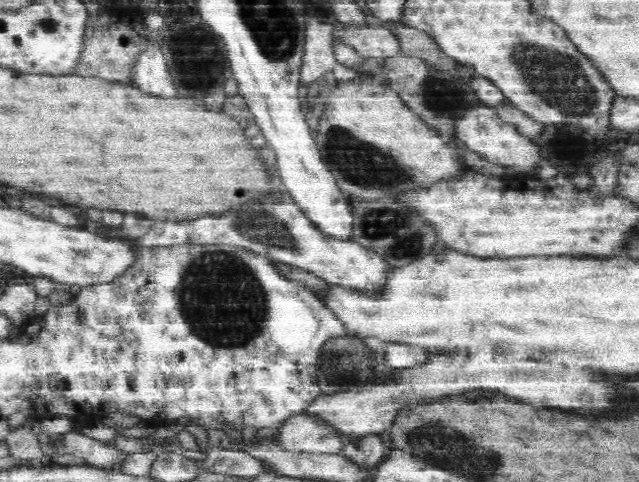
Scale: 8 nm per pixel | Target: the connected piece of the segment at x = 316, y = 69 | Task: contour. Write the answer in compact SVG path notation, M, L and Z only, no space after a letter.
M316 17L307 20L305 52L301 65L304 84L310 85L327 73L331 73L338 83L367 76L366 71L358 73L350 66L339 62L334 55L333 40L339 24L317 21Z

